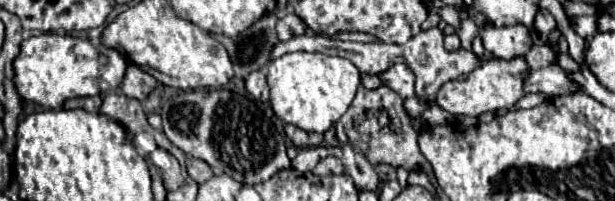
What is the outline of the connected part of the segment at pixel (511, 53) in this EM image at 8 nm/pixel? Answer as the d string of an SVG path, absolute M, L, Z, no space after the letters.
M523 24L507 26L507 28L495 28L495 26L483 26L479 30L479 38L483 42L483 48L503 60L511 60L515 56L525 56L531 48L531 36L529 30Z

